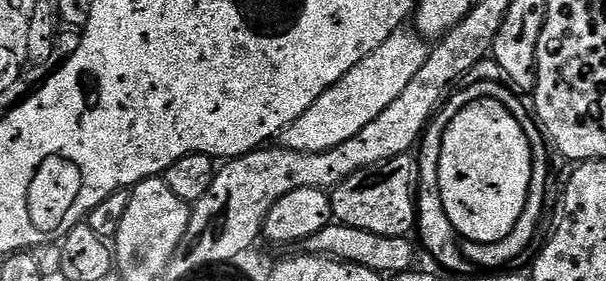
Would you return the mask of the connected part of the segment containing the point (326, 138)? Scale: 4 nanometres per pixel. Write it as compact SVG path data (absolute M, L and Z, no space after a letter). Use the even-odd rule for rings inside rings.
M398 30L379 46L363 62L359 62L335 86L328 88L323 95L316 100L311 106L311 110L303 110L291 126L287 126L281 133L279 140L284 147L295 152L326 152L343 142L347 138L355 138L367 122L375 122L399 94L403 94L403 89L419 74L423 62L427 62L429 57L430 45L426 37L418 34L416 31Z

